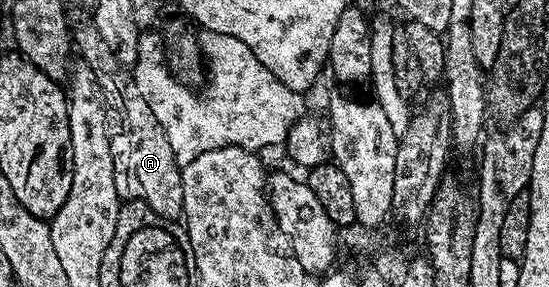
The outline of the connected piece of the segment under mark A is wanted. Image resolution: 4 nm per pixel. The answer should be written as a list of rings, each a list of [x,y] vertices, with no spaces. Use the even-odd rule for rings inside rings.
[[[86,25],[86,27],[75,28],[74,43],[78,51],[80,47],[81,53],[84,54],[83,62],[96,76],[96,81],[104,96],[108,112],[108,135],[112,138],[110,153],[114,161],[116,192],[120,194],[121,200],[137,199],[150,205],[150,209],[154,209],[154,213],[173,221],[179,220],[184,214],[182,177],[180,176],[182,167],[176,162],[174,149],[170,149],[170,141],[166,141],[166,133],[162,133],[162,125],[158,125],[158,117],[154,117],[154,113],[150,113],[150,105],[146,105],[146,97],[142,97],[135,78],[130,74],[129,68],[119,63],[118,57],[110,51],[110,47],[106,45],[106,41],[94,26]]]

